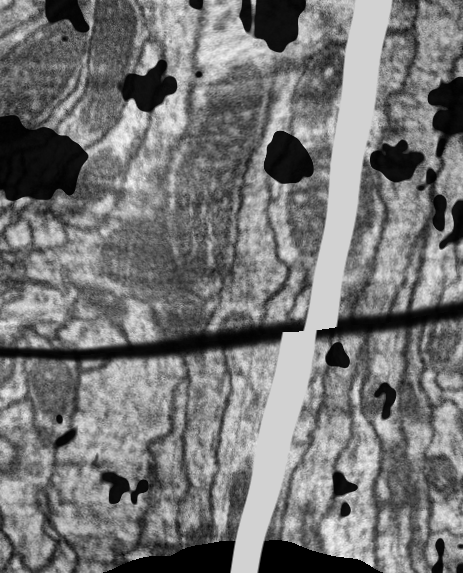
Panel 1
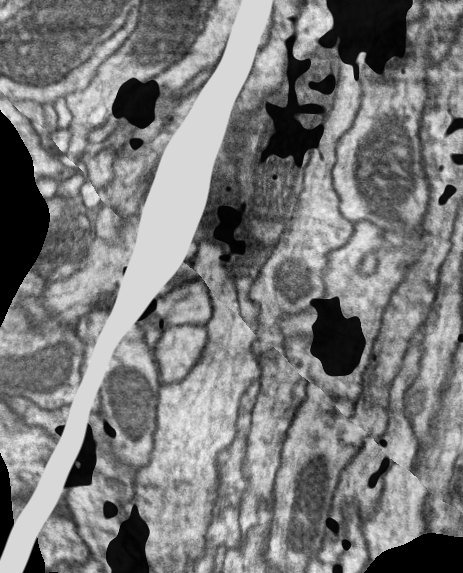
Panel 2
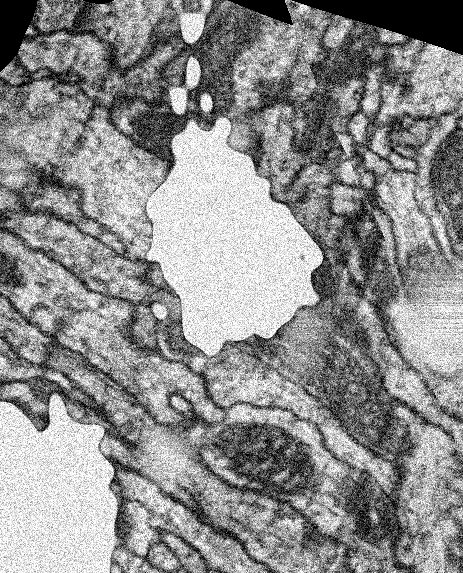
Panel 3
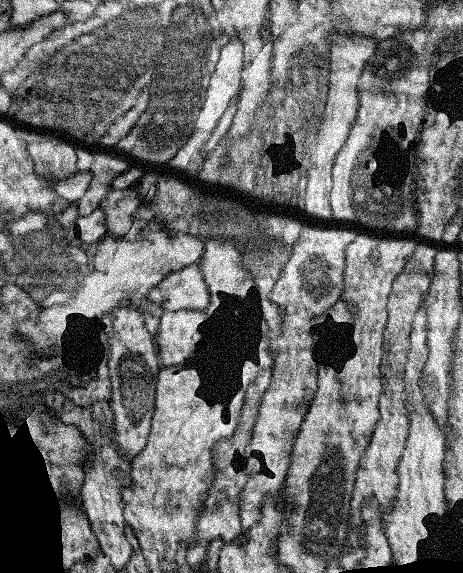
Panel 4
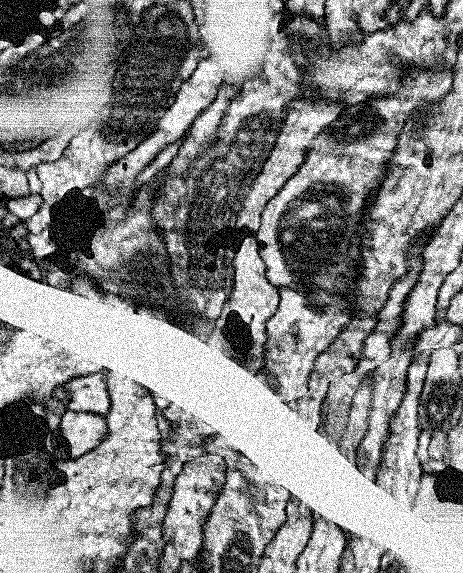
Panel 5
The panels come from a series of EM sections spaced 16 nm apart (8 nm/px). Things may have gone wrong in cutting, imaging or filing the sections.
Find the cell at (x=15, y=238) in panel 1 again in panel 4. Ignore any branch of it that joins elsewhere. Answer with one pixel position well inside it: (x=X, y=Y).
(x=93, y=229)

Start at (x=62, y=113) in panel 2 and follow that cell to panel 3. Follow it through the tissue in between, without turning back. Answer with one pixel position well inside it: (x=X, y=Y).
(x=399, y=163)

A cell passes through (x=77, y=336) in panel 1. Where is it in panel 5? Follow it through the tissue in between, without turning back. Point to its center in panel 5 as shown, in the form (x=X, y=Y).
(x=91, y=395)

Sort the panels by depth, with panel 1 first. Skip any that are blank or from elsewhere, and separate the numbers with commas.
1, 3, 2, 4, 5

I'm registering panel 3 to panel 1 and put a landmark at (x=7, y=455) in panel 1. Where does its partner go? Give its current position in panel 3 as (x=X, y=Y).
(x=120, y=61)

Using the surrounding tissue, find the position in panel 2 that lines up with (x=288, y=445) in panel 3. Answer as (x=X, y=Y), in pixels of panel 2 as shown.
(x=366, y=158)

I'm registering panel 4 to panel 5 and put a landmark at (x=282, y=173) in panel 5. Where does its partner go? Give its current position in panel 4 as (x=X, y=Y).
(x=344, y=120)

